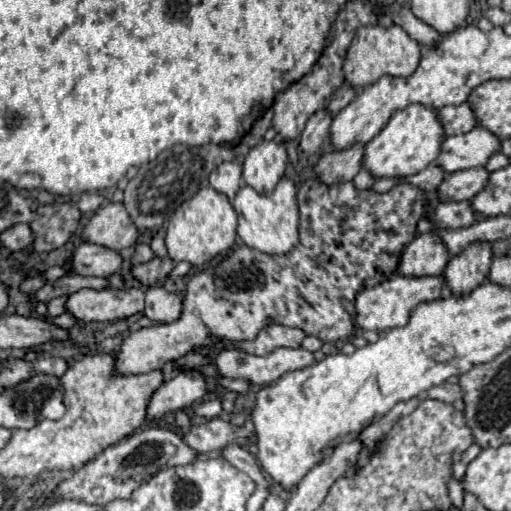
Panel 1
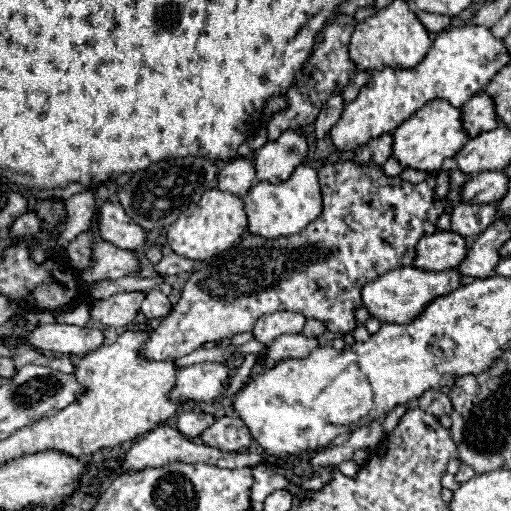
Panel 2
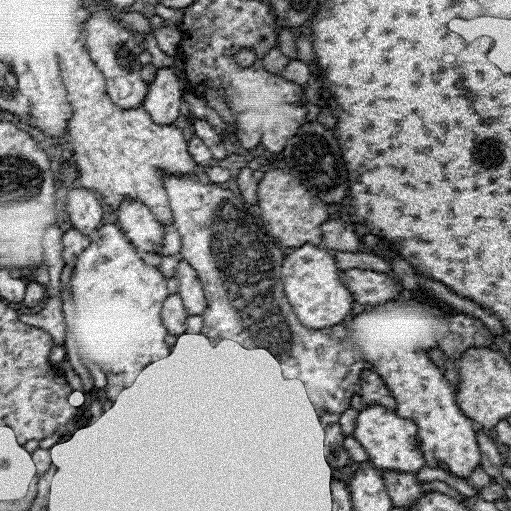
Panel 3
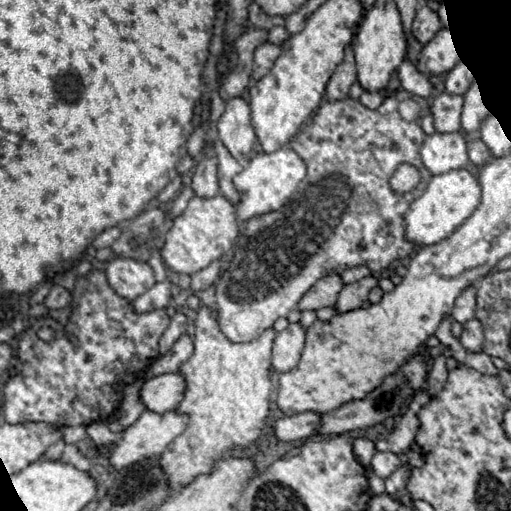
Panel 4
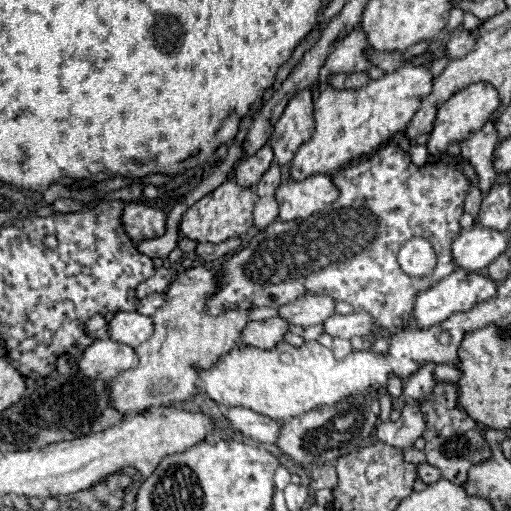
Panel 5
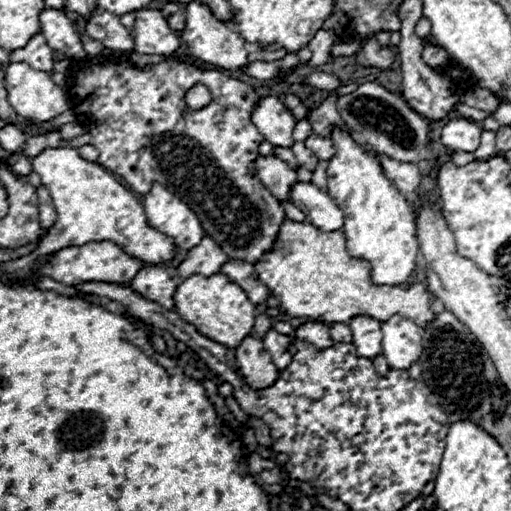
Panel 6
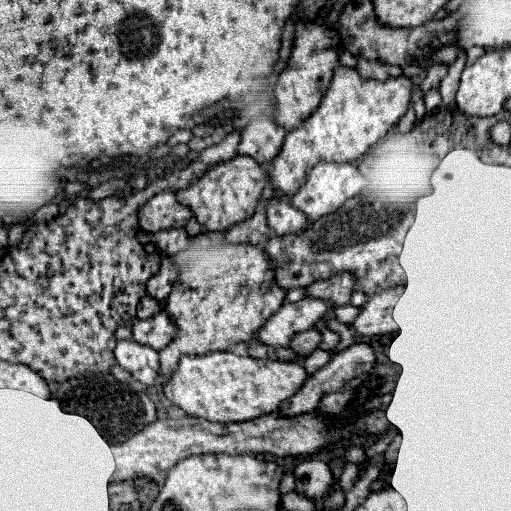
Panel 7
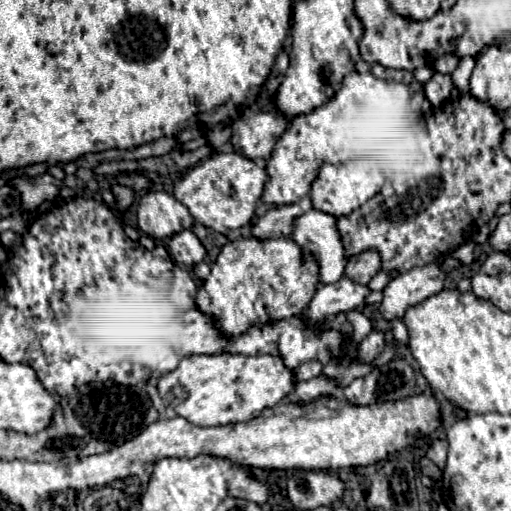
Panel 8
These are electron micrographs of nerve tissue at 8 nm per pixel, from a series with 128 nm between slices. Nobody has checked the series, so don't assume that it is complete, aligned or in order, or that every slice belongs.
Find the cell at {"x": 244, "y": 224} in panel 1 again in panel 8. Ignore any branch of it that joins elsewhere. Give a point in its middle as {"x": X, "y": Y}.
{"x": 338, "y": 190}

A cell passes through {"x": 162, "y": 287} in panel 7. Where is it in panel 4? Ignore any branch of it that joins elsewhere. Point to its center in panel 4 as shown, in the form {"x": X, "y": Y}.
{"x": 179, "y": 324}

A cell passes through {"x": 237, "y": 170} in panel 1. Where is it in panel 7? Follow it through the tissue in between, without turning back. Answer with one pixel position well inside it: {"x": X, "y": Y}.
{"x": 262, "y": 139}

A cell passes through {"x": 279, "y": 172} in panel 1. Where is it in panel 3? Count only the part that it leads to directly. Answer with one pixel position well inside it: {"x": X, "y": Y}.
{"x": 371, "y": 289}

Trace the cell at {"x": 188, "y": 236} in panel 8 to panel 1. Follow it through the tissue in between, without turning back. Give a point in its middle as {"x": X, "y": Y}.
{"x": 89, "y": 260}

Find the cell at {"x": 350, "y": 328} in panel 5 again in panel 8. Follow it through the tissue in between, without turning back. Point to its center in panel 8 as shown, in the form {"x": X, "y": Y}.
{"x": 409, "y": 289}

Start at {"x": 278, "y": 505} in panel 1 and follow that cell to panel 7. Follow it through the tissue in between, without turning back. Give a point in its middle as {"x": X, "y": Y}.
{"x": 315, "y": 479}

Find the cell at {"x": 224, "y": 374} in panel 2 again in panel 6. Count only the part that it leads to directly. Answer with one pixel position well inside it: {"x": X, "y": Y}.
{"x": 320, "y": 210}

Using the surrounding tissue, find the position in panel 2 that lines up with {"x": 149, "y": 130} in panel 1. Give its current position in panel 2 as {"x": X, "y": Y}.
{"x": 145, "y": 138}

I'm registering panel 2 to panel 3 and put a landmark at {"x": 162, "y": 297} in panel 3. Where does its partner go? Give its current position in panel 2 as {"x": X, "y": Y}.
{"x": 294, "y": 350}

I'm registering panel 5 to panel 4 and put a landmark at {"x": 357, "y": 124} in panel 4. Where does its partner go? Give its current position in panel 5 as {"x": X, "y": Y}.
{"x": 397, "y": 185}

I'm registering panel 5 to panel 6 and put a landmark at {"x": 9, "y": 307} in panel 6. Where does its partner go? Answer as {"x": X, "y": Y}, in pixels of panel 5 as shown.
{"x": 287, "y": 9}

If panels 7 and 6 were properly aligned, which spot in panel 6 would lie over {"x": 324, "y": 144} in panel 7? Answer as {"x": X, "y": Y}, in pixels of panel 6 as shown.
{"x": 129, "y": 228}

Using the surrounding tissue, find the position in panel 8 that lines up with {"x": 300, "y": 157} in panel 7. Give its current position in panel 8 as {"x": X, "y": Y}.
{"x": 304, "y": 160}

